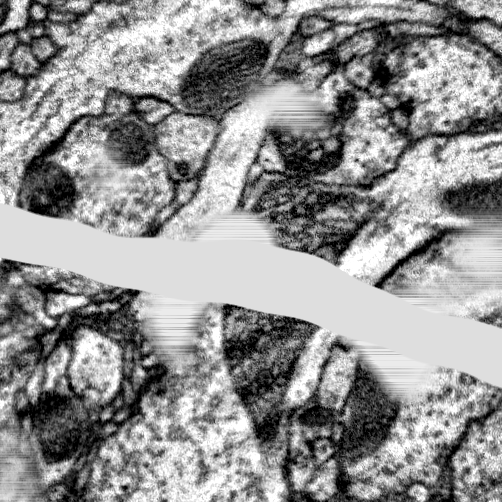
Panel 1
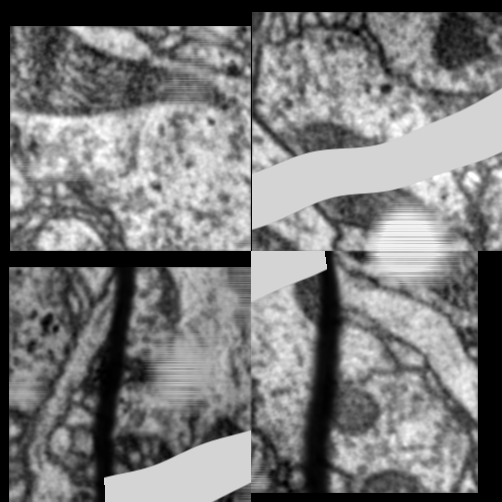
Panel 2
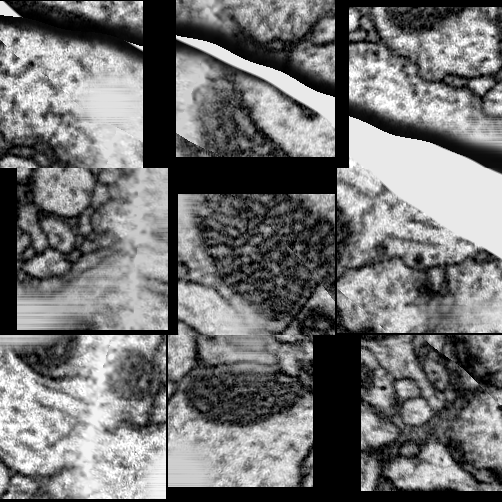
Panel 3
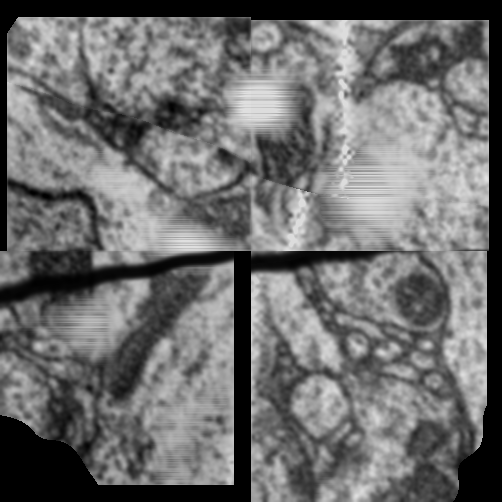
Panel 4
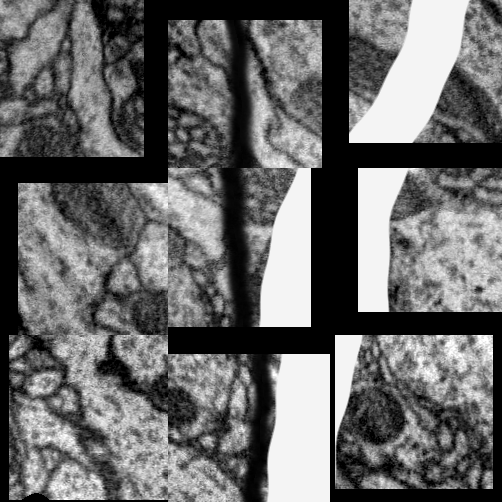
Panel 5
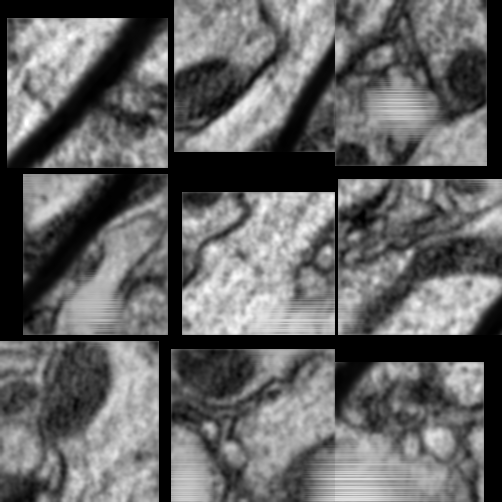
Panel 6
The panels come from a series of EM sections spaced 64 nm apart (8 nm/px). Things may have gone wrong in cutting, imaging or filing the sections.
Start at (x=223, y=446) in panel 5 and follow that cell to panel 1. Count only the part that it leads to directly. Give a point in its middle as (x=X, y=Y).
(x=30, y=299)

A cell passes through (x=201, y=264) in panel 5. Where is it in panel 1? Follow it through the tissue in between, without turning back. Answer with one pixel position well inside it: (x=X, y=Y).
(x=185, y=189)

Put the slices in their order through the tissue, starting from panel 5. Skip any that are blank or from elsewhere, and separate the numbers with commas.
5, 1, 2, 3, 6, 4

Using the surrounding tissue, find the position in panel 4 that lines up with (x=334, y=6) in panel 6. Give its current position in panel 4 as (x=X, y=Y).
(x=82, y=131)

